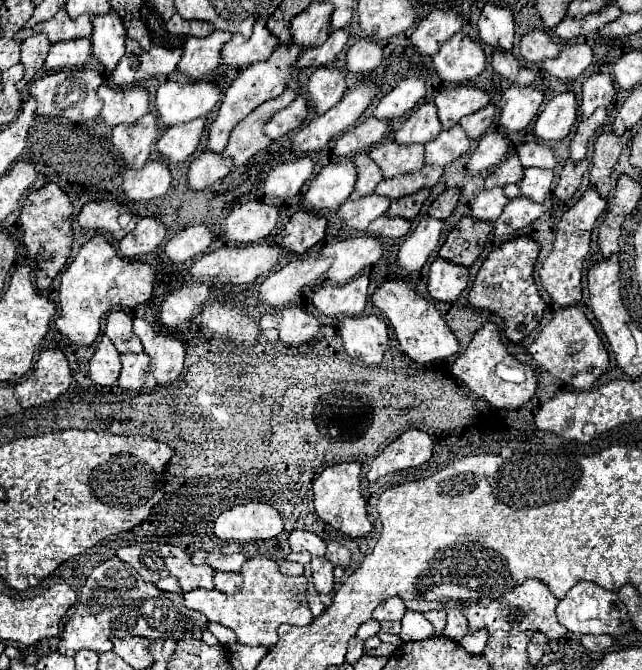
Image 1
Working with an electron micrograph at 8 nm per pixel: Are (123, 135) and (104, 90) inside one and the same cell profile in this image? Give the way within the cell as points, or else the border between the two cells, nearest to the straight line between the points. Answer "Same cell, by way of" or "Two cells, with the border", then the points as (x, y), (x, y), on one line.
Two cells, with the border (113, 127), (136, 123), (136, 120), (143, 118), (146, 114), (149, 114), (153, 111)

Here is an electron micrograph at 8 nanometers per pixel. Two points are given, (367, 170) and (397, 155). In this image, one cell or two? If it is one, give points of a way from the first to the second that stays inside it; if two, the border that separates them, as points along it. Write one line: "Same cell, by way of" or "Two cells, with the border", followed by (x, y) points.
Two cells, with the border (369, 153), (369, 157), (372, 158), (372, 160), (376, 162), (376, 164), (380, 166), (380, 168), (382, 169), (383, 179)

